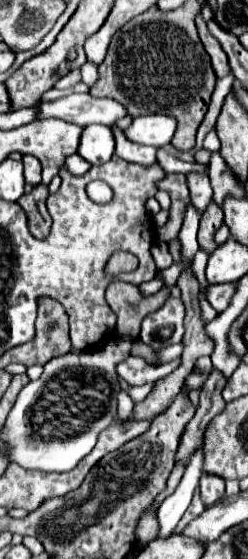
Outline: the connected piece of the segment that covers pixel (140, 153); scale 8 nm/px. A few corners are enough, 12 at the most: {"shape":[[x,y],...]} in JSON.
{"shape":[[113,126],[115,154],[127,162],[153,166],[155,148],[129,142]]}

